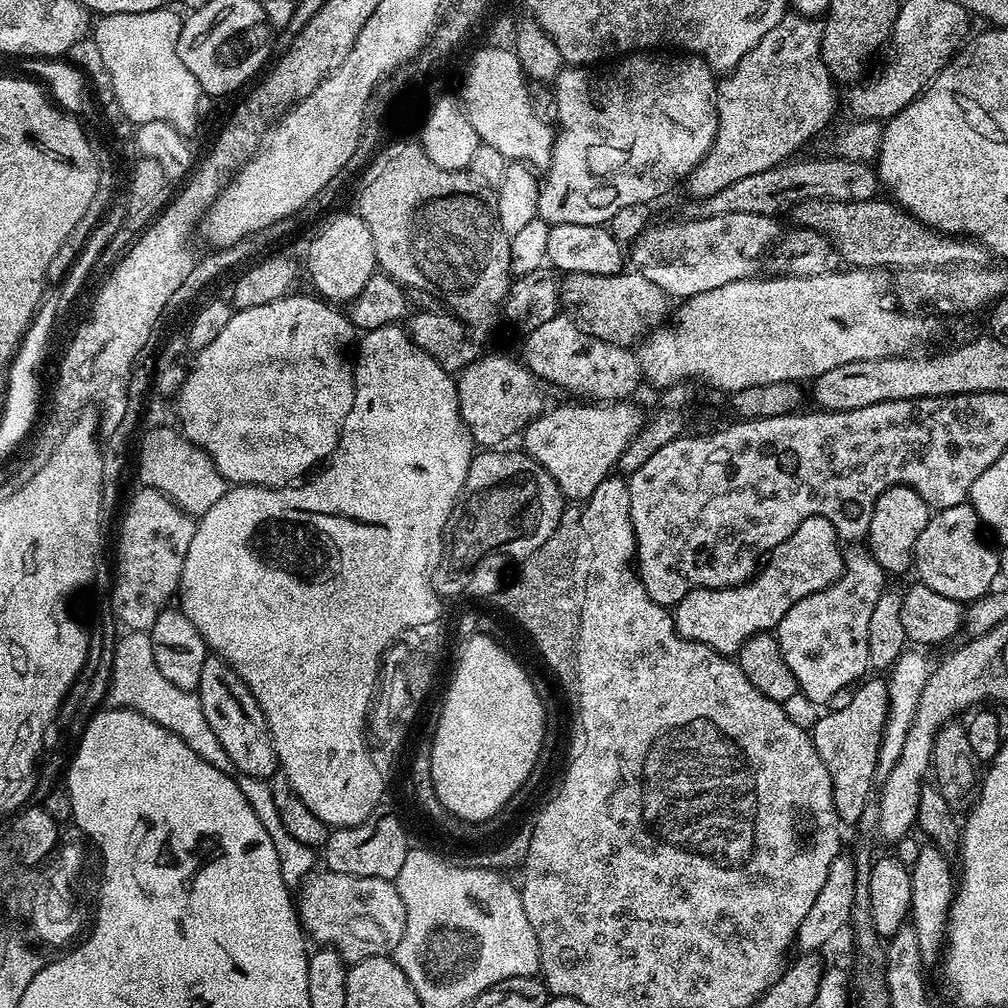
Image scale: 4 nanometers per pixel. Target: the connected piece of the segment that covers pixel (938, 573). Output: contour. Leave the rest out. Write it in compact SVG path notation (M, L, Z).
M965 502L933 511L926 522L926 530L918 534L916 543L914 572L920 575L917 576L919 583L930 586L930 590L942 594L942 598L954 598L961 602L977 600L993 591L995 584L992 583L997 583L1000 575L1000 558L995 547L992 549L990 545L984 544L980 532L982 533L982 525L971 503Z

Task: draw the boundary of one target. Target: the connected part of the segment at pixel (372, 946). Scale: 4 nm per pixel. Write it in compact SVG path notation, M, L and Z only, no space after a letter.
M328 869L313 871L305 877L298 892L297 911L305 933L322 946L333 947L345 963L353 964L366 958L395 953L406 930L406 906L395 883L382 878L362 878L338 874Z

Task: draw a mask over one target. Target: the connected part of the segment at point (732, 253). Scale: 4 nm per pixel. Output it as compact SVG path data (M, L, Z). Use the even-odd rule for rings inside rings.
M718 214L709 220L689 220L687 218L679 218L680 220L672 220L669 224L653 223L647 230L643 232L638 239L634 241L630 248L630 260L634 263L635 271L642 274L642 278L647 278L649 282L654 282L654 286L658 286L658 290L662 290L670 298L687 298L694 294L706 294L708 290L718 290L720 286L726 286L728 282L735 280L747 280L757 275L756 267L761 267L762 261L769 255L770 249L775 245L776 241L781 239L779 219L776 216L759 216L758 214Z

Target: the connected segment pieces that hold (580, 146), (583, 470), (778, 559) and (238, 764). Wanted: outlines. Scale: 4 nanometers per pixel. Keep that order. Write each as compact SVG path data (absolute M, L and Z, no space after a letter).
M628 54L623 58L617 59L615 63L611 65L612 72L596 72L600 70L593 70L588 66L565 66L560 69L560 73L556 75L554 81L554 91L556 93L556 102L558 104L558 135L555 137L552 145L552 161L549 162L546 169L546 175L548 177L542 180L540 187L540 196L537 198L537 217L545 220L550 226L553 224L577 224L578 226L590 226L591 224L599 224L601 226L607 225L614 218L614 214L618 214L618 210L623 210L625 206L634 206L635 204L651 205L652 200L656 200L659 196L664 196L676 183L687 181L689 174L694 170L694 166L698 166L698 162L702 162L702 158L710 150L710 146L714 142L714 134L718 130L718 118L716 117L716 98L715 91L718 87L717 77L714 75L711 68L709 68L707 62L700 56L694 56L691 54L668 54L672 56L660 56L664 54Z
M598 402L573 407L562 404L531 420L522 433L523 451L534 457L558 482L565 501L583 502L594 494L598 482L613 475L626 446L646 423L646 412L636 402Z
M806 518L777 548L767 553L768 561L751 580L737 588L699 588L674 605L676 633L682 638L702 642L716 652L731 657L759 632L779 629L786 610L802 598L822 592L837 580L846 567L840 536L826 518Z
M209 658L202 666L202 678L198 689L202 714L206 714L206 722L210 722L210 730L214 730L222 750L230 758L233 769L241 776L253 776L259 780L271 781L278 771L276 751L272 745L272 735L268 732L268 723L246 682L238 678L238 674L227 662L219 658Z

